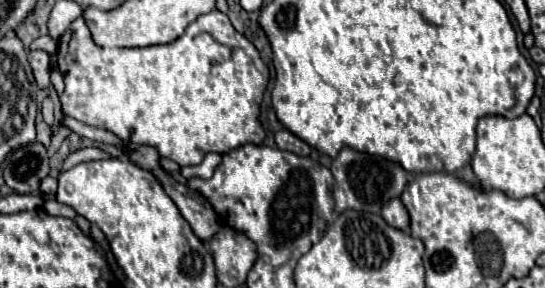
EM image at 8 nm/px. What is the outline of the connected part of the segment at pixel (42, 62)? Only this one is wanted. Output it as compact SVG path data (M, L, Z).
M35 50L35 52L29 52L29 64L33 68L33 74L35 74L35 80L41 88L47 88L51 82L49 82L49 54L43 52L43 50Z

